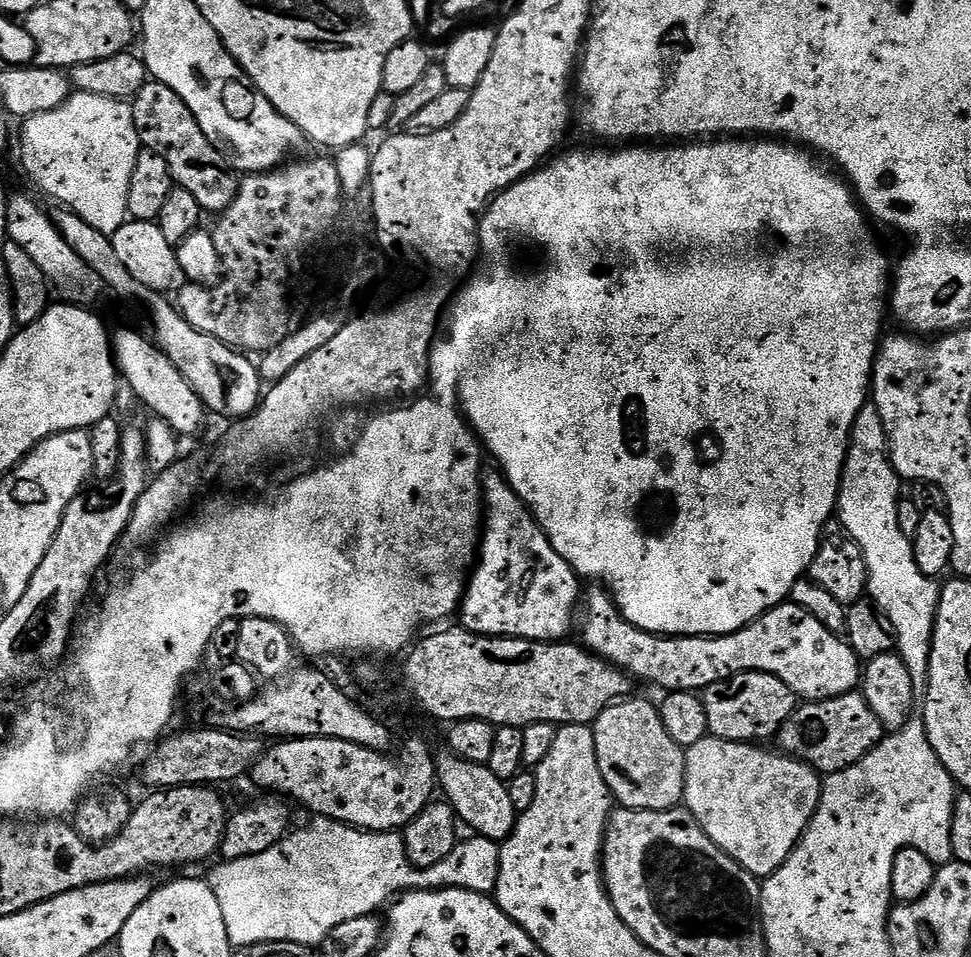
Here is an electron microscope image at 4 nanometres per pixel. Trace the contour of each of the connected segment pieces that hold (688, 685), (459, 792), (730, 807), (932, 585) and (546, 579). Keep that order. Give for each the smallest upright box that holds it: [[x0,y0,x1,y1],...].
[[582,586,862,701],[436,755,518,842],[683,735,822,878],[838,403,941,690],[458,471,582,642]]

